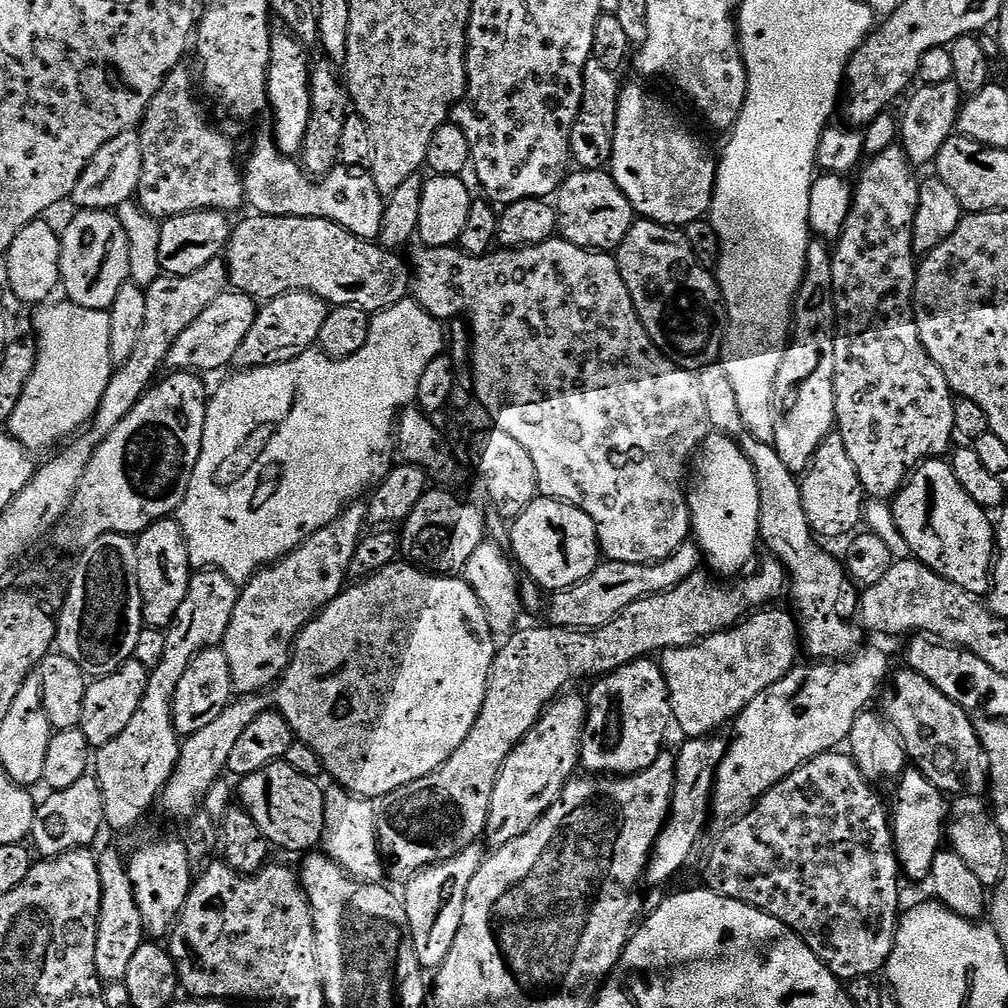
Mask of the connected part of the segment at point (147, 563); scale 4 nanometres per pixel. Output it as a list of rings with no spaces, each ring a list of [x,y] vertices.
[[[175,519],[160,520],[139,533],[135,546],[138,554],[138,590],[142,594],[145,625],[166,630],[174,622],[178,606],[182,606],[182,598],[186,598],[186,590],[194,575],[184,532]]]

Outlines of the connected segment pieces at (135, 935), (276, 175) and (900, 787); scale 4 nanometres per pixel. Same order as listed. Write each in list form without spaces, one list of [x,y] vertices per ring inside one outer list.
[[[108,848],[98,856],[98,874],[102,878],[102,902],[98,918],[98,942],[94,950],[94,966],[105,985],[118,984],[126,978],[126,969],[134,959],[138,946],[145,943],[142,916],[134,902],[134,885],[130,882],[125,857]]]
[[[268,134],[257,142],[242,171],[247,203],[253,204],[259,215],[322,218],[350,230],[350,234],[363,240],[375,241],[379,237],[386,200],[367,171],[337,166],[327,176],[313,178],[293,157],[283,156]]]
[[[915,766],[904,769],[895,788],[896,812],[894,808],[894,815],[891,817],[892,839],[896,841],[896,858],[900,861],[901,873],[907,879],[909,876],[912,880],[927,881],[932,870],[932,863],[936,855],[942,851],[942,845],[946,840],[946,825],[950,819],[949,801],[945,793],[940,792],[938,786],[934,786],[934,782],[930,782],[930,778],[926,778],[926,774],[922,774]]]

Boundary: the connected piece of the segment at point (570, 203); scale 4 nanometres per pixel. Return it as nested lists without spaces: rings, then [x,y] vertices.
[[[576,170],[565,176],[560,191],[555,193],[554,207],[559,235],[583,248],[615,250],[634,223],[632,204],[604,170]]]

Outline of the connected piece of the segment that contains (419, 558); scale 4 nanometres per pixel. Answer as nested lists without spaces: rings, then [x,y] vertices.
[[[429,490],[402,525],[400,550],[407,563],[437,576],[463,573],[474,550],[486,542],[486,516],[476,504],[463,504],[452,490]]]

